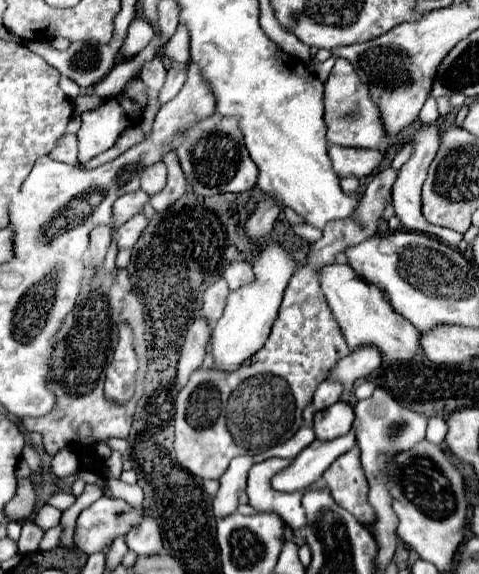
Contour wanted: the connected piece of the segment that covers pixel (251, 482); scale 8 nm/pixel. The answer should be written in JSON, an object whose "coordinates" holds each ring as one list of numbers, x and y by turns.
{"coordinates":[[269,458,265,462,253,464,247,478,247,496,249,504,259,512,277,512,293,530,305,526,305,510,301,510,303,492,275,492,269,480,289,466,289,460]]}

